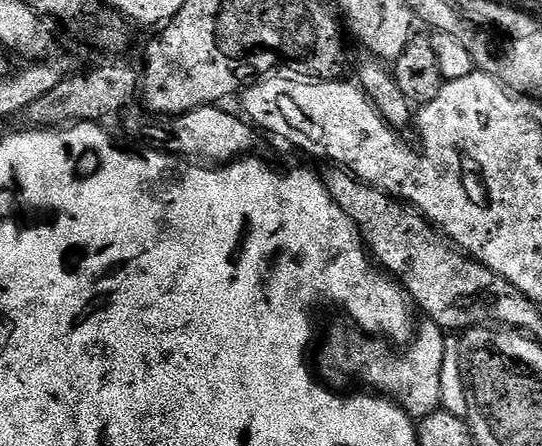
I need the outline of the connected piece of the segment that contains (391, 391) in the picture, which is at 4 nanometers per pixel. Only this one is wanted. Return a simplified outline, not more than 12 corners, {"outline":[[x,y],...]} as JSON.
{"outline":[[330,327],[318,374],[364,381],[416,420],[441,409],[446,334],[403,348]]}

